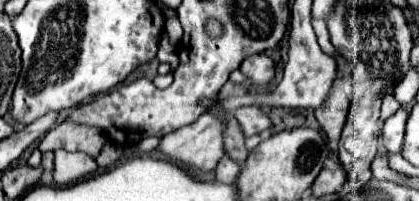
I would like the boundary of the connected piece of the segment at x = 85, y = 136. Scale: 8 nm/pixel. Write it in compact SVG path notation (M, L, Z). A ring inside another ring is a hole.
M62 121L54 129L46 133L40 143L40 151L84 151L92 157L98 157L102 145L106 143L106 135L102 129L90 125L74 125L74 121Z

